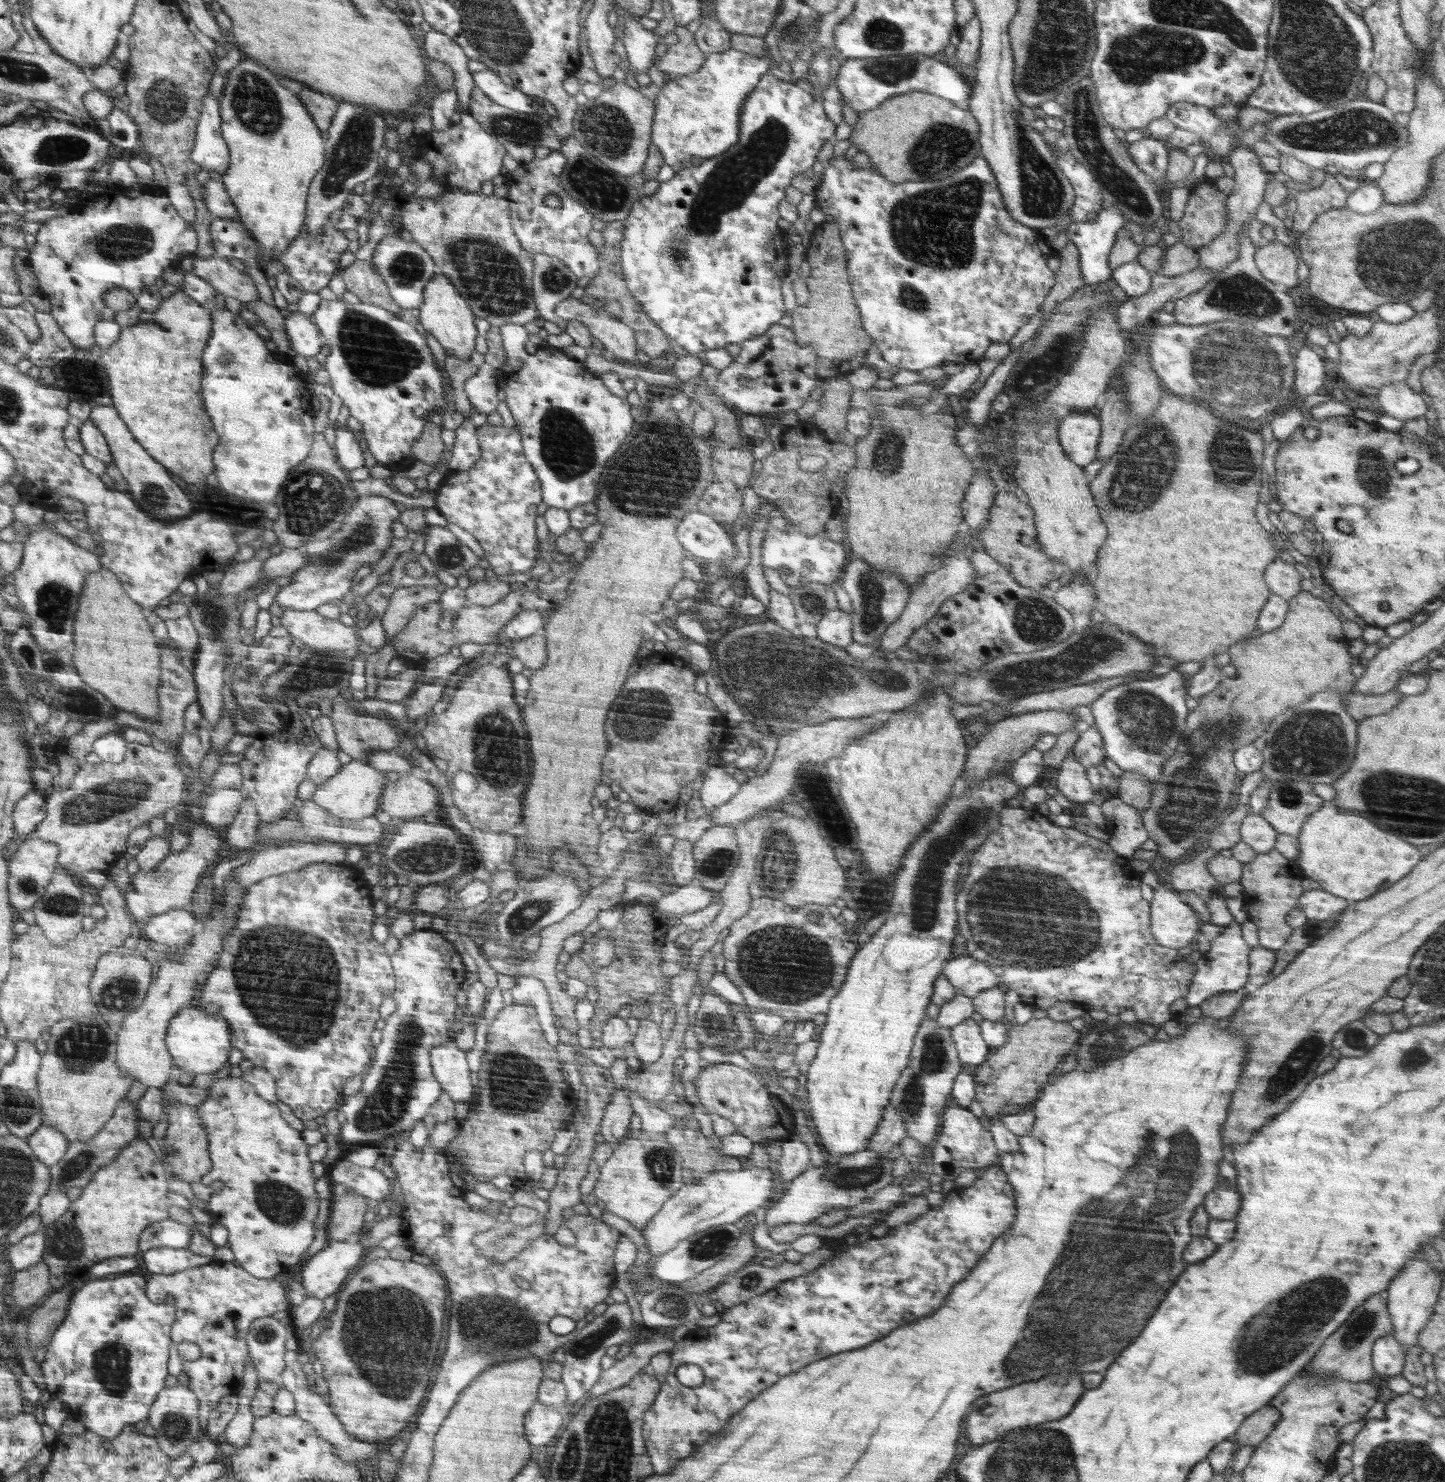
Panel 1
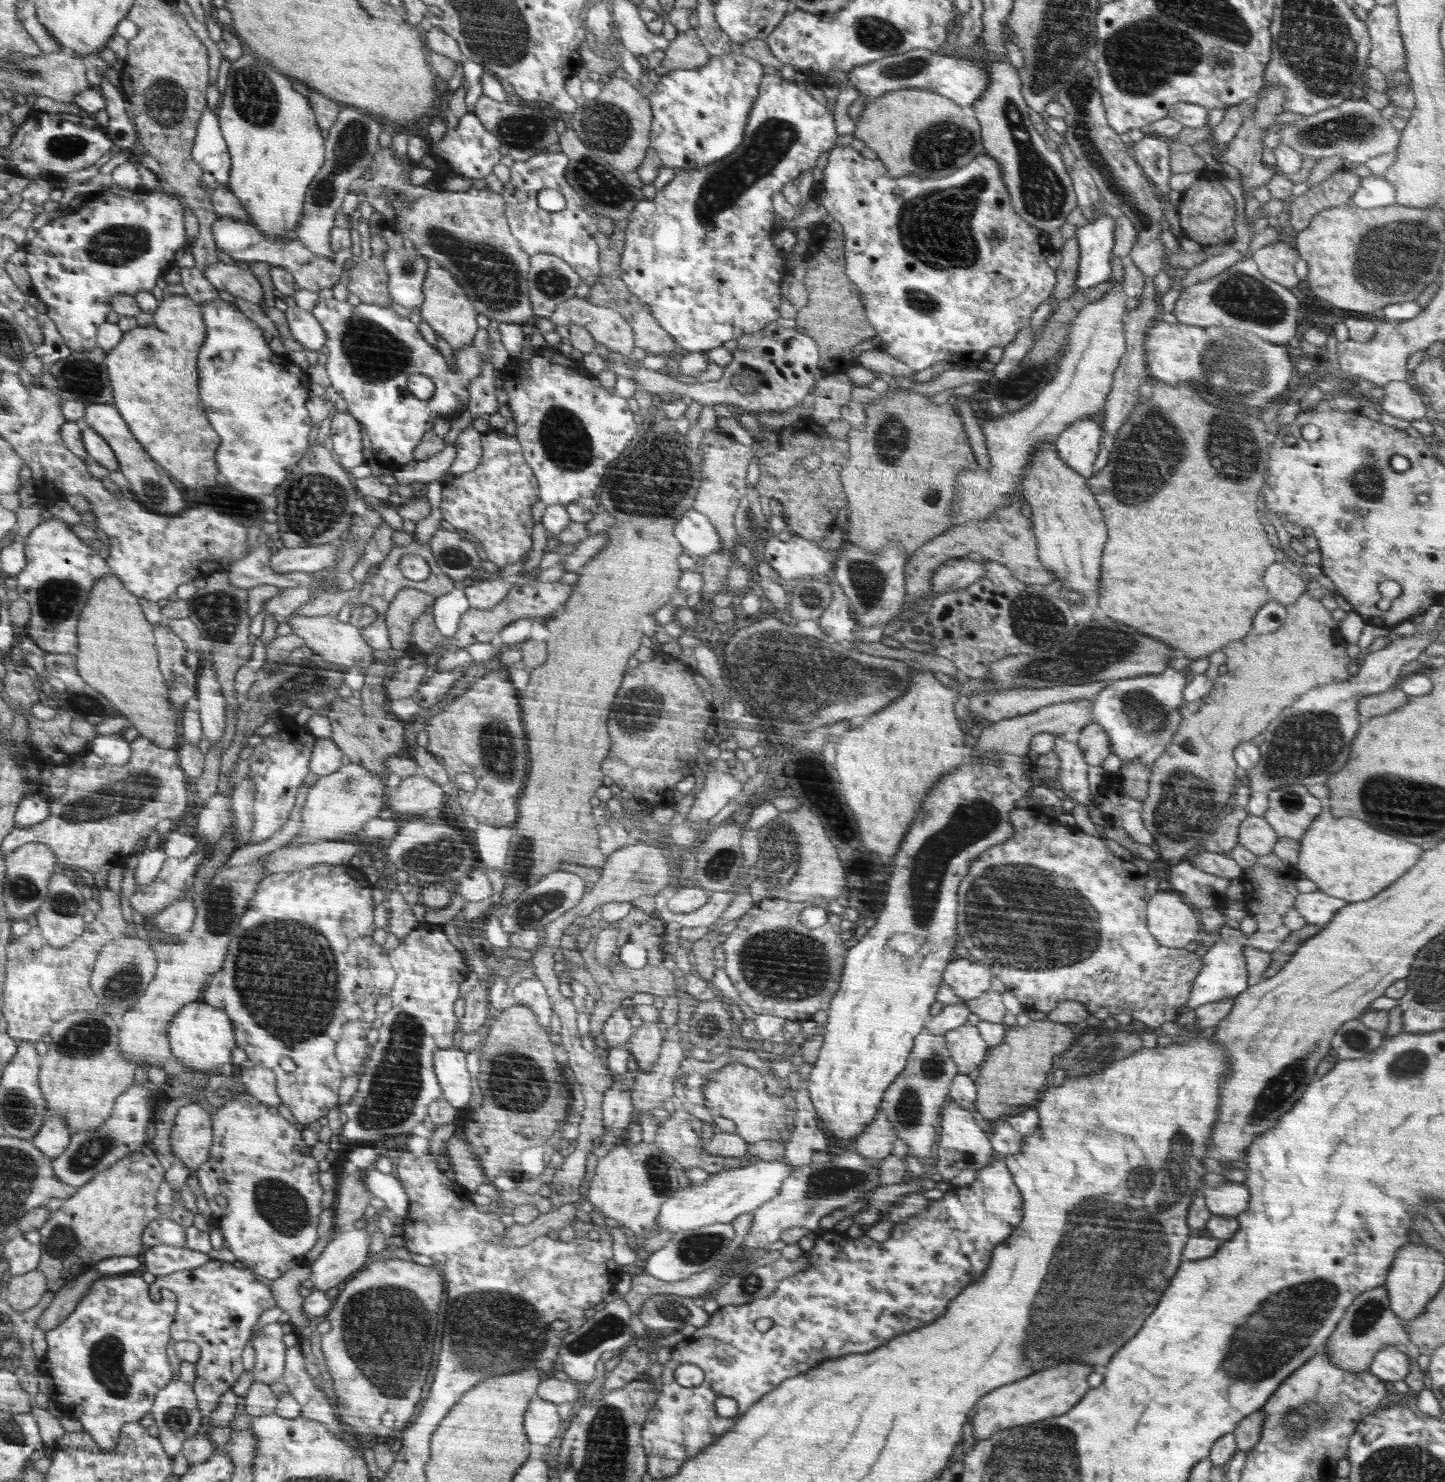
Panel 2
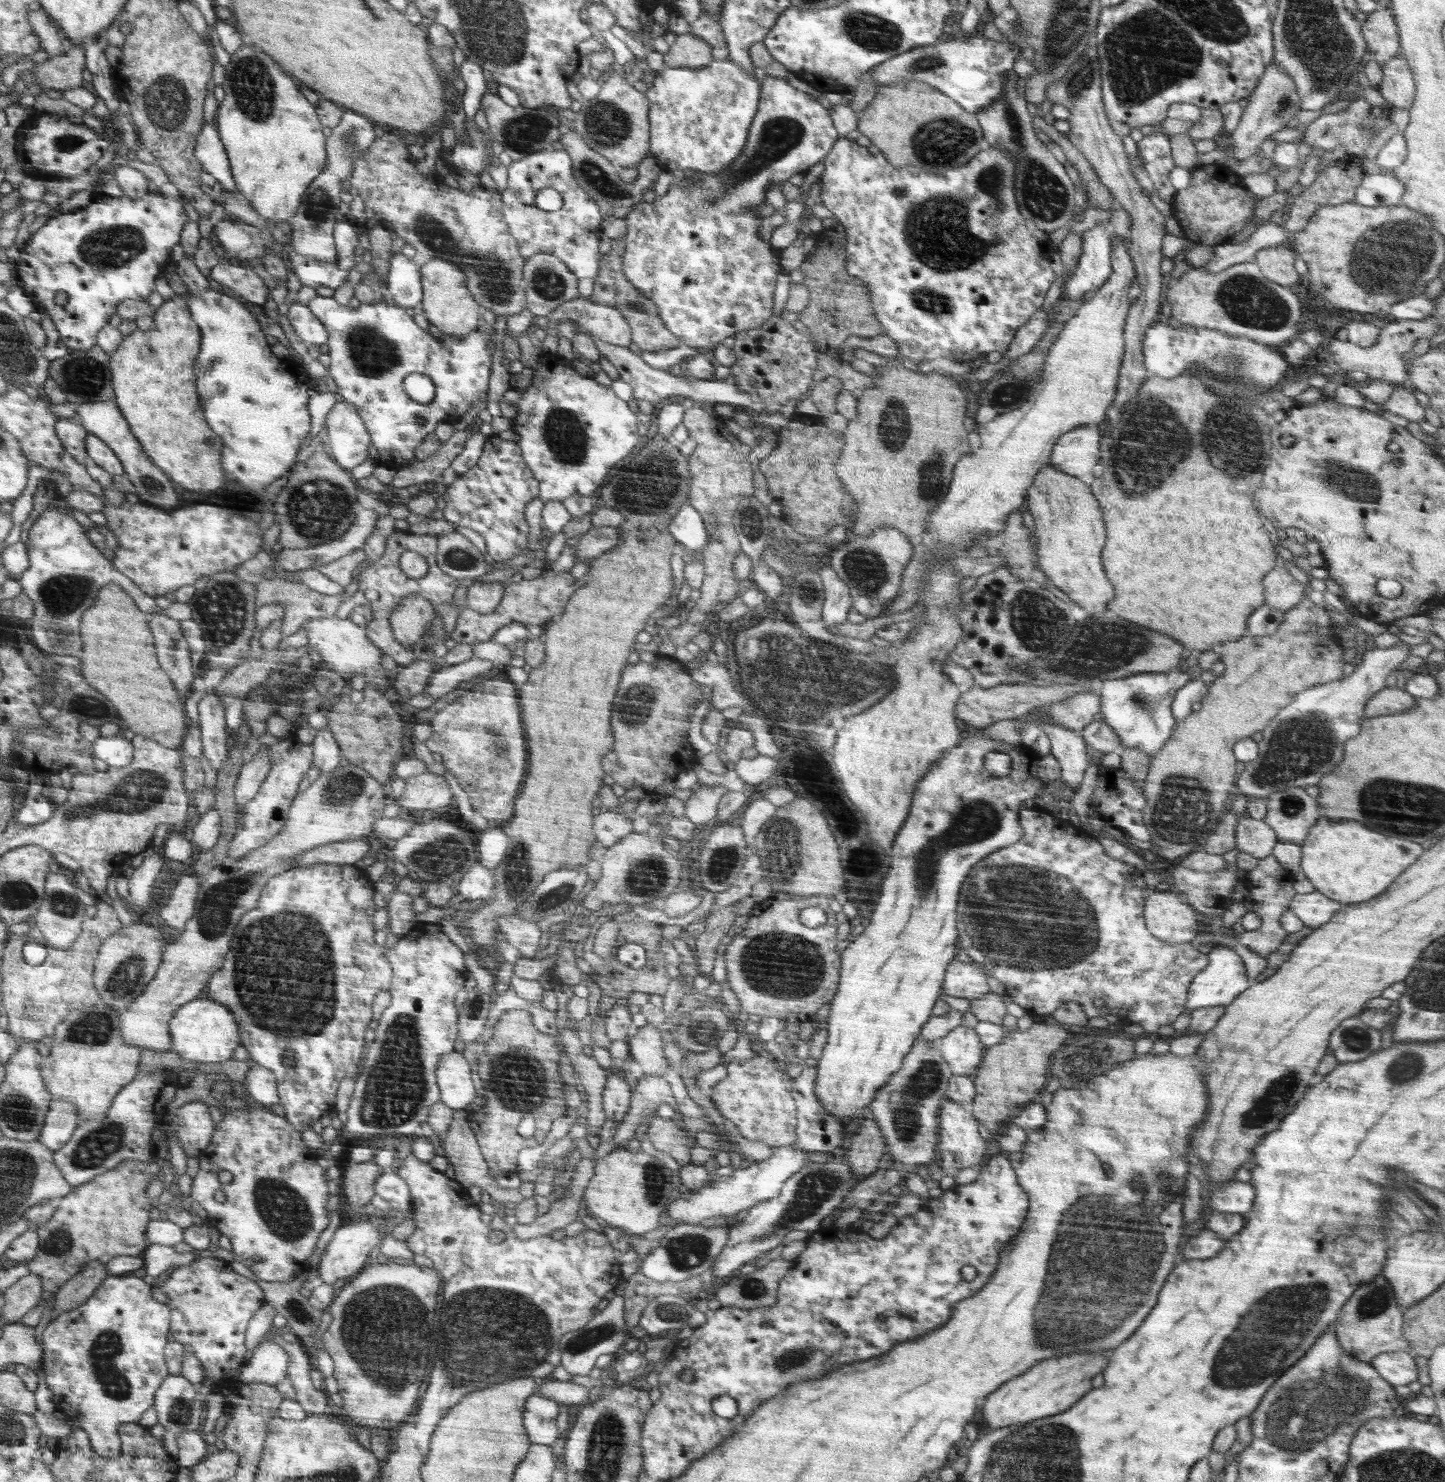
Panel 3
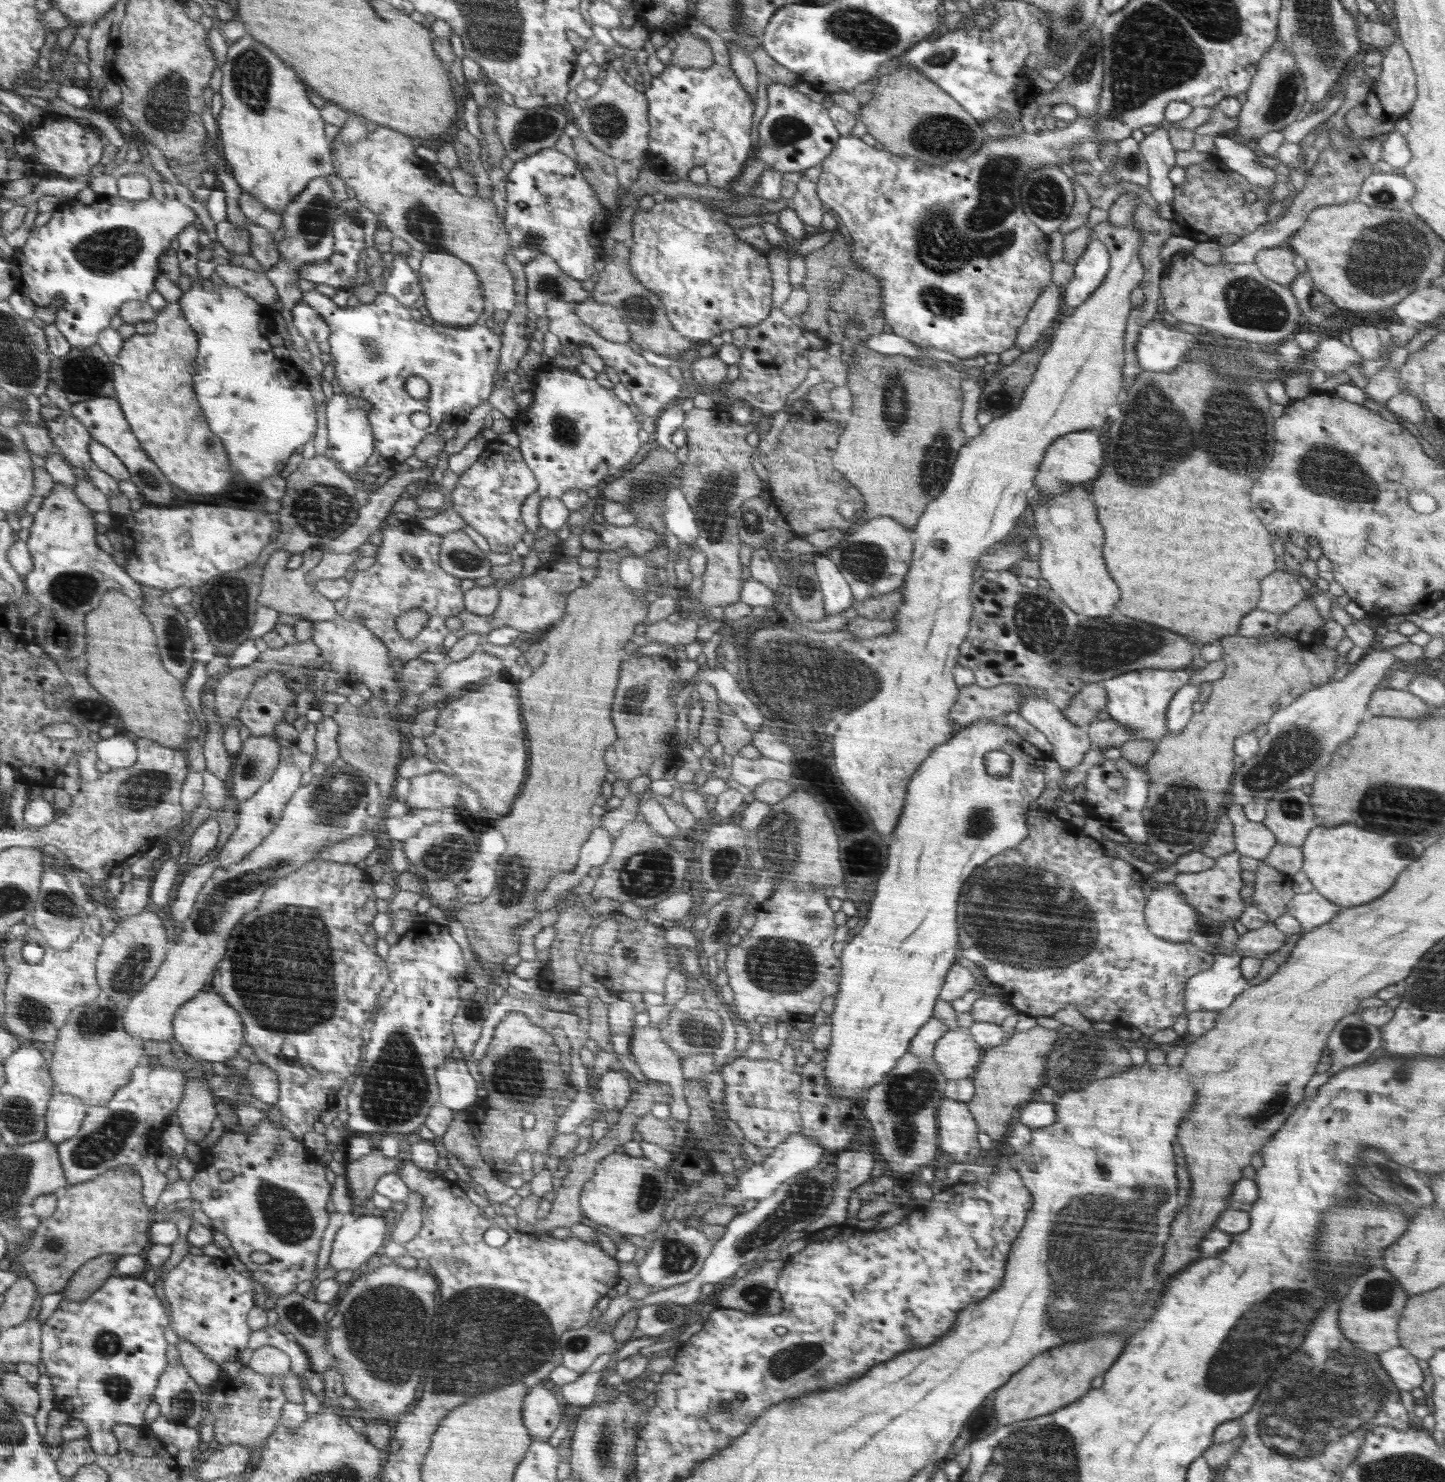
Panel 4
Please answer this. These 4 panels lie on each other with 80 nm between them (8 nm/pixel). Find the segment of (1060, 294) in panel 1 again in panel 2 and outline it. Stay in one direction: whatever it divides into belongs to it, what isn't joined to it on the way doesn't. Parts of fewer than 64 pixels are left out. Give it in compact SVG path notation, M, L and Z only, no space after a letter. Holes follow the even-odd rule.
M1072 237L1059 246L1062 262L1058 267L1058 284L1051 298L1055 304L1068 300L1075 290L1075 282L1079 271L1079 246Z

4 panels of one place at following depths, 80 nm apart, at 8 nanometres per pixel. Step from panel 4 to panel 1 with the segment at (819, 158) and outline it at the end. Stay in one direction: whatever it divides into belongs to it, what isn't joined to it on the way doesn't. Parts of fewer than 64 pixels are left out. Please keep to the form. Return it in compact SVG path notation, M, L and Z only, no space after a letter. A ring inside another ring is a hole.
M767 73L762 76L758 82L757 88L754 88L749 94L748 100L744 110L742 111L741 125L740 125L740 139L730 147L728 151L721 155L715 156L712 159L704 159L704 162L699 166L687 166L675 174L674 178L668 182L659 184L658 191L652 195L652 200L648 196L648 210L650 210L650 202L654 204L652 210L656 212L648 212L644 210L644 202L646 202L646 195L644 200L642 196L632 205L631 211L628 213L626 219L621 221L625 225L625 239L622 240L622 260L621 268L625 272L625 281L629 285L630 292L637 296L641 301L642 308L649 313L650 319L662 328L667 336L675 340L682 348L685 348L691 354L702 354L704 351L724 348L726 344L738 344L745 340L755 338L769 331L782 316L784 316L784 302L782 302L782 292L780 292L780 282L782 278L788 274L787 257L778 258L778 244L764 244L764 242L774 242L784 238L780 228L778 228L778 214L779 204L785 198L785 192L790 186L790 180L796 174L804 174L806 170L816 162L816 156L822 148L822 144L832 138L834 134L834 124L828 120L828 116L822 110L822 104L816 102L808 92L804 92L802 88L784 82L774 77L772 73Z

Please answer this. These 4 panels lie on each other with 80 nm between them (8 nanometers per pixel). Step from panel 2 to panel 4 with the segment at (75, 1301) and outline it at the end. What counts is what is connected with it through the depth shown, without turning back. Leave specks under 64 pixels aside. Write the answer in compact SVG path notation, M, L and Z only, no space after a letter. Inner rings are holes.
M118 1253L103 1254L90 1262L87 1262L68 1284L63 1292L63 1298L82 1302L88 1300L92 1294L102 1289L109 1278L114 1276L113 1272L121 1259Z

